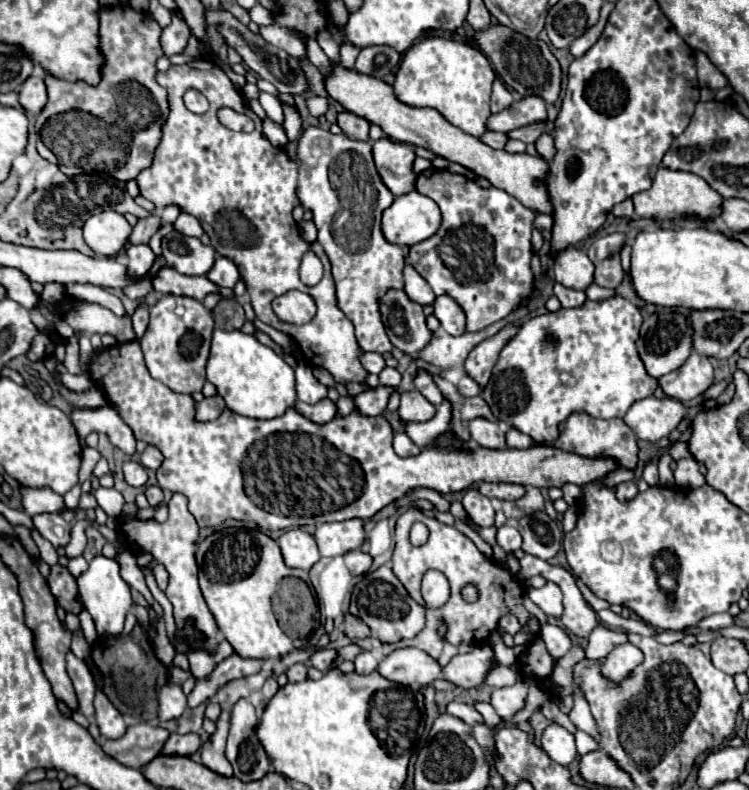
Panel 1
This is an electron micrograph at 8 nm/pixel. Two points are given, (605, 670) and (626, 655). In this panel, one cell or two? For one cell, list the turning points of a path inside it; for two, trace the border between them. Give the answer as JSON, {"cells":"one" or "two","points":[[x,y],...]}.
{"cells":"one","points":[[621,668]]}

